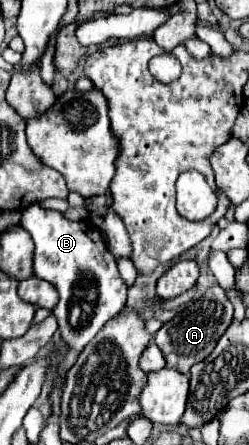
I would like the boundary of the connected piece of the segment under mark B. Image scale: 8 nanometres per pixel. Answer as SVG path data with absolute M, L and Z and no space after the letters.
M33 204L23 210L21 226L31 234L35 242L33 274L55 284L59 292L59 304L53 308L53 316L59 322L61 338L69 346L69 352L57 368L59 376L63 376L65 370L73 366L83 346L97 336L109 318L125 308L127 284L121 278L115 258L95 224L87 220L75 222L65 218L65 214L59 210L43 210L41 206Z

